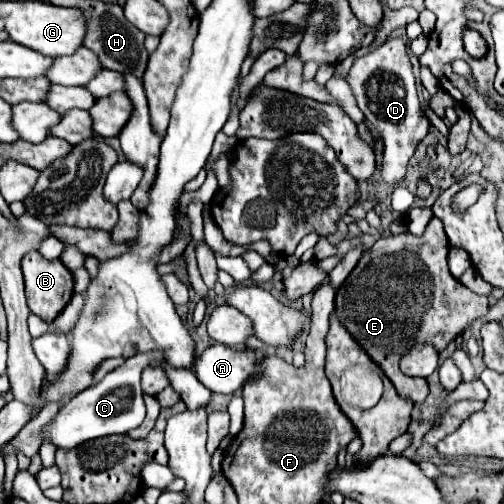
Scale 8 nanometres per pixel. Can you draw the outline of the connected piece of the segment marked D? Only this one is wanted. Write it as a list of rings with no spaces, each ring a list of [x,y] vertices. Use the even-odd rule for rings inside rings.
[[[387,38],[387,42],[357,58],[349,70],[349,84],[357,98],[357,106],[365,114],[367,126],[377,132],[383,140],[383,166],[381,178],[395,188],[405,178],[407,162],[413,156],[417,142],[427,134],[429,120],[423,116],[419,108],[419,98],[415,90],[415,76],[407,54],[407,44],[401,38]]]

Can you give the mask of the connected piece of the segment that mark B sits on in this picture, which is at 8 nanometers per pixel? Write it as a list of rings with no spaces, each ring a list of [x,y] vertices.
[[[39,252],[23,258],[25,294],[33,314],[53,322],[73,296],[73,276],[61,260],[45,260]]]

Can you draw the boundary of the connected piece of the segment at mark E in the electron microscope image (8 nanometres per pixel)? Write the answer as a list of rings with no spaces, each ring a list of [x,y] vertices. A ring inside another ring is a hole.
[[[433,218],[423,232],[423,236],[413,236],[409,232],[379,238],[373,248],[369,248],[359,264],[353,268],[349,278],[343,282],[335,296],[335,310],[341,324],[351,332],[351,336],[365,348],[365,352],[377,362],[387,378],[393,382],[401,396],[411,398],[413,402],[423,402],[429,394],[429,386],[425,378],[409,378],[399,370],[399,358],[417,342],[431,342],[437,350],[447,348],[473,320],[483,318],[489,310],[489,302],[485,296],[479,296],[465,288],[459,280],[455,280],[447,266],[449,240],[445,230],[441,228],[441,220]]]

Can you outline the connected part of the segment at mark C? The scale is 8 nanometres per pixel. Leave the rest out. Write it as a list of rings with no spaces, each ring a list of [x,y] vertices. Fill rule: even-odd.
[[[145,352],[133,358],[127,358],[119,368],[109,372],[99,384],[89,386],[87,390],[79,392],[65,408],[59,410],[55,420],[45,426],[43,440],[49,438],[57,448],[75,448],[81,442],[109,436],[109,434],[127,434],[129,430],[137,428],[145,418],[145,402],[143,390],[139,386],[141,370],[151,364],[151,360],[163,360],[161,352]]]

